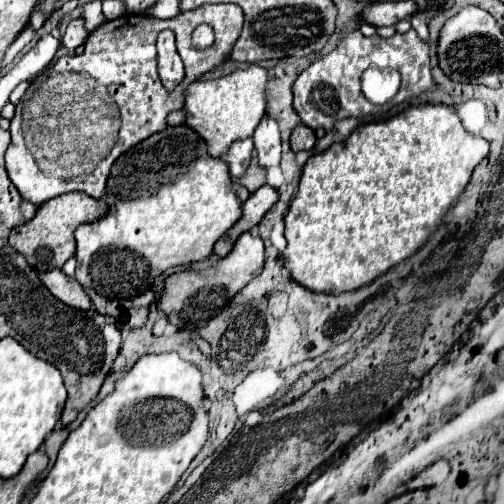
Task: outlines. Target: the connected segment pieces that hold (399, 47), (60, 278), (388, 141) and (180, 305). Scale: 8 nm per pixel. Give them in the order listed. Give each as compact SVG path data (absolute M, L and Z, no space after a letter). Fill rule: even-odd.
M409 29L407 33L395 33L391 39L381 39L377 35L363 37L359 31L353 31L345 35L329 55L313 61L297 77L293 85L293 107L305 125L309 125L311 129L323 127L325 131L329 131L339 119L381 115L393 105L405 101L407 97L421 95L431 89L435 89L435 81L429 69L429 45L427 41L419 39L419 35L413 29ZM373 65L381 69L397 69L401 75L399 93L385 105L369 103L361 91L361 73Z
M51 269L51 271L43 271L39 273L43 285L63 303L67 303L69 307L75 309L89 309L91 301L89 295L83 291L83 287L77 283L75 277L65 275L61 269Z
M425 103L425 105L411 105L405 111L401 111L399 115L387 119L387 121L371 121L365 123L361 127L357 127L345 141L341 143L333 143L329 149L315 153L307 159L303 173L301 173L301 181L299 181L299 189L297 195L291 199L289 211L285 215L285 239L287 239L287 247L281 251L281 259L285 269L291 273L291 277L311 289L311 291L319 291L319 293L343 293L343 291L353 291L359 289L367 283L371 283L373 279L377 279L379 275L387 273L391 267L395 267L397 263L401 263L403 259L407 259L409 255L413 255L419 247L423 247L427 243L427 239L431 237L431 233L437 229L439 219L447 213L447 209L451 207L453 199L461 195L461 191L465 189L465 185L471 179L473 169L483 161L483 157L489 153L489 143L477 135L471 135L465 131L465 127L461 125L455 109L451 109L449 105L443 103Z
M251 229L237 239L231 253L219 259L217 265L205 271L181 271L167 277L163 293L157 299L157 307L167 315L169 323L185 331L197 331L205 327L213 317L217 317L221 309L231 301L231 297L243 289L245 283L249 283L261 273L263 263L263 239L257 235L255 229Z

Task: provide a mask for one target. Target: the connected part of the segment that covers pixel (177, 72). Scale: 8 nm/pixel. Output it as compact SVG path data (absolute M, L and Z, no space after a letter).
M171 30L162 31L158 35L156 47L159 77L164 87L172 91L184 77L184 65L176 50L174 33Z

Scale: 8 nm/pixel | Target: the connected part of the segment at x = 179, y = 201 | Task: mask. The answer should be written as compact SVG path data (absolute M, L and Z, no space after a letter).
M185 125L167 127L165 131L155 133L125 151L111 167L105 187L105 203L109 211L103 219L77 227L75 257L77 275L89 275L89 289L109 299L129 299L141 295L151 289L153 279L163 271L207 259L215 241L237 221L237 217L241 217L241 201L231 189L225 161L211 157L205 141Z

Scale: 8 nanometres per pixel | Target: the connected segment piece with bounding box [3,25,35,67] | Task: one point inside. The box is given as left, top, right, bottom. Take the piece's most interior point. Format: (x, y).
(28, 33)

